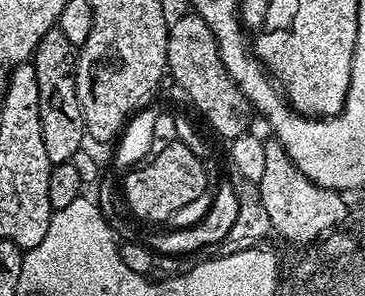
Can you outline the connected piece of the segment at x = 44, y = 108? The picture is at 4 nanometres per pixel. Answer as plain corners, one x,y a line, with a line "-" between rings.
54,27
47,31
47,35
43,35
43,39
39,39
31,64
35,67
35,79
39,79
39,119
43,127
43,148
47,150
50,166
61,165
65,161
72,161
74,155
83,148
87,137
83,111
77,98
77,53
67,35
63,35
63,31

